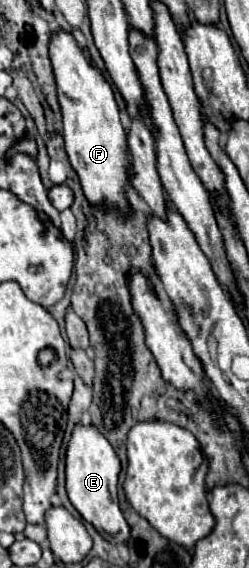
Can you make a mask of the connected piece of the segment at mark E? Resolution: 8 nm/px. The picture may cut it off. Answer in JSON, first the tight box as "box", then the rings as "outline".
{"box":[66,425,130,545],"outline":[[[76,425],[68,451],[66,451],[66,479],[68,479],[68,497],[74,509],[82,515],[84,521],[92,523],[94,529],[104,537],[108,537],[118,545],[130,539],[130,527],[118,507],[118,473],[120,473],[120,459],[114,453],[108,439],[96,427]]]}

